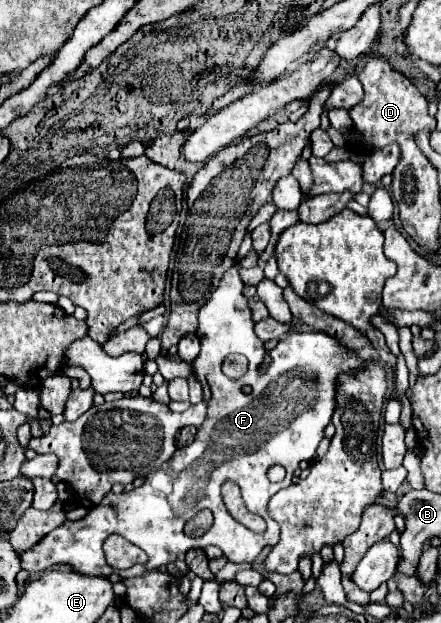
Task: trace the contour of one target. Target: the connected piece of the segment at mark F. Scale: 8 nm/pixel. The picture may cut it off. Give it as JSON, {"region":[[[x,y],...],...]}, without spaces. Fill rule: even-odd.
{"region":[[[232,266],[220,280],[218,288],[212,292],[210,300],[200,308],[198,312],[198,336],[202,342],[200,356],[192,362],[194,376],[202,384],[204,390],[204,402],[208,404],[208,416],[202,424],[202,428],[196,434],[196,444],[192,448],[180,448],[174,452],[174,456],[162,464],[156,472],[152,472],[146,482],[140,488],[134,488],[130,492],[114,494],[108,492],[104,500],[98,506],[92,506],[88,514],[78,520],[78,522],[64,522],[56,530],[52,530],[48,536],[44,536],[32,550],[22,552],[22,568],[26,572],[42,572],[54,564],[68,564],[76,572],[86,574],[86,576],[108,576],[116,574],[120,578],[132,578],[132,576],[142,576],[144,572],[156,570],[160,566],[166,566],[168,562],[174,562],[178,554],[188,552],[190,548],[206,548],[206,546],[218,546],[222,548],[224,556],[232,562],[254,562],[254,558],[262,552],[266,546],[274,546],[280,540],[280,526],[268,516],[268,500],[282,488],[288,488],[292,484],[294,470],[302,460],[312,460],[316,456],[316,448],[320,440],[324,438],[324,428],[330,424],[330,418],[336,408],[336,388],[338,388],[338,378],[340,374],[352,374],[358,370],[364,370],[370,360],[362,360],[356,352],[348,350],[342,346],[336,338],[312,330],[312,332],[292,332],[290,338],[282,338],[278,346],[270,352],[270,364],[266,370],[260,370],[264,364],[264,342],[254,334],[254,322],[252,314],[248,308],[248,300],[242,294],[242,280],[238,276],[236,266]],[[228,354],[246,354],[248,358],[248,372],[240,380],[230,380],[228,376],[222,374],[222,362],[226,360]],[[242,386],[252,386],[252,394],[244,394]],[[280,464],[286,468],[286,478],[282,482],[270,482],[268,480],[268,468]],[[226,480],[234,480],[240,490],[244,504],[250,512],[260,514],[268,528],[262,534],[256,534],[236,522],[220,496],[220,486]],[[208,508],[214,514],[214,524],[210,526],[208,532],[204,532],[200,538],[190,538],[184,534],[184,524],[194,518],[200,510]],[[110,534],[124,536],[128,542],[136,544],[148,554],[148,564],[136,564],[128,570],[114,570],[106,564],[102,544]]]}

